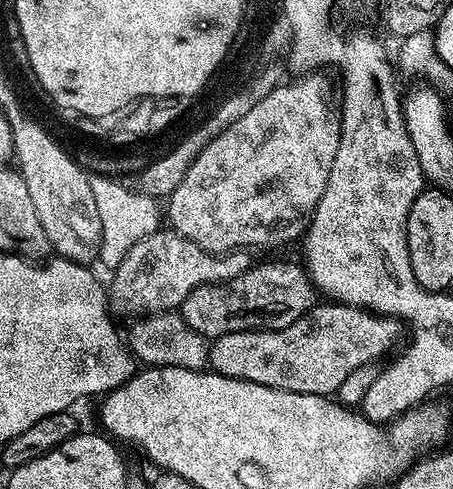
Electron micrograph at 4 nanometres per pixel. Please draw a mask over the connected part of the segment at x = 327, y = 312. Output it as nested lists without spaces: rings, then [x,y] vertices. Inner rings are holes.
[[[343,302],[324,305],[328,306],[313,306],[309,313],[303,314],[298,320],[294,320],[294,324],[281,330],[243,330],[215,339],[208,351],[211,369],[227,378],[262,384],[275,390],[335,395],[338,384],[342,384],[342,380],[346,380],[350,372],[381,361],[379,358],[399,340],[402,322],[399,318],[373,314],[371,310],[363,310],[357,306],[345,306]]]

